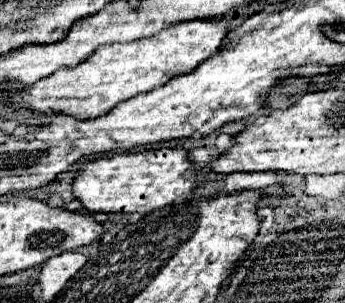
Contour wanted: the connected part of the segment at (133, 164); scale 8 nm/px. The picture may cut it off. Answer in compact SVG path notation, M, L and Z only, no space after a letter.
M147 149L141 153L117 153L113 157L99 157L95 161L81 163L73 181L73 199L79 199L89 213L151 213L165 205L175 203L179 197L187 199L193 195L195 175L193 163L185 149Z

